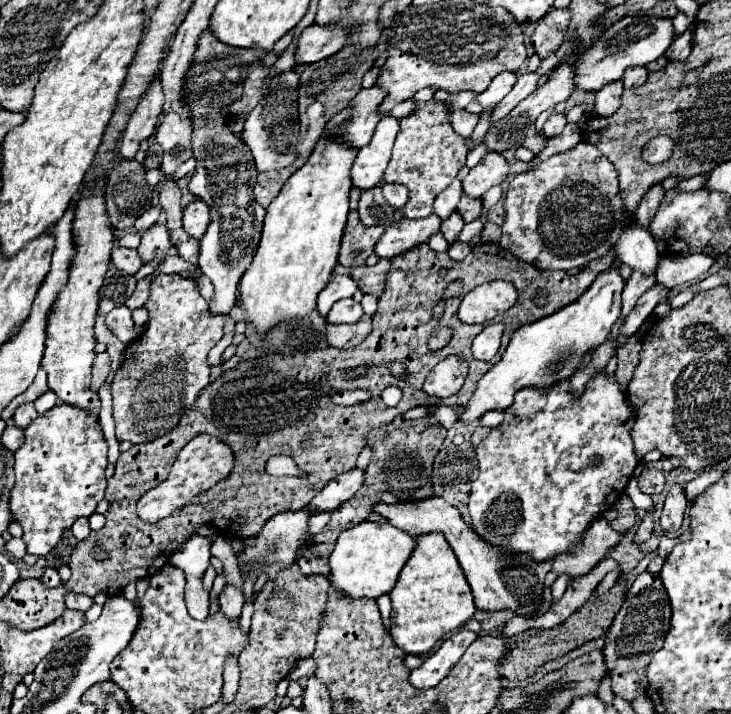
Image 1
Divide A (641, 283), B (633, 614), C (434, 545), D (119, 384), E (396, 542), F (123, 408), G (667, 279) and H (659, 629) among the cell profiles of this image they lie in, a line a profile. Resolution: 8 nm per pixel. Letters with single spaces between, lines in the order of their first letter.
A
B H
C
D F
E
G

